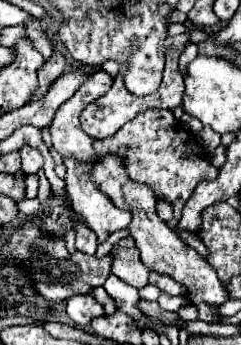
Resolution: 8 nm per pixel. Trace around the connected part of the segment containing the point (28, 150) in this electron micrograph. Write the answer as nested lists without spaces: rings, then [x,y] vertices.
[[[22,146],[20,156],[22,156],[22,172],[24,174],[36,174],[44,166],[42,154],[38,150],[34,150],[32,146]]]

